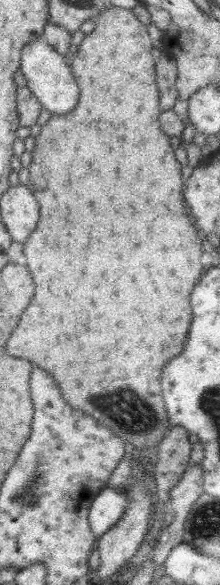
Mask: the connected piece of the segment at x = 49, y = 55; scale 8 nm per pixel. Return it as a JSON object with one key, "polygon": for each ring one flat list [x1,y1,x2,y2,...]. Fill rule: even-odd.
{"polygon":[[46,41,30,42,28,46,22,48,20,69,26,78,26,87,38,99,42,108,50,114,56,114,56,116,68,114,78,104,78,86,70,66,64,57,51,48]]}

